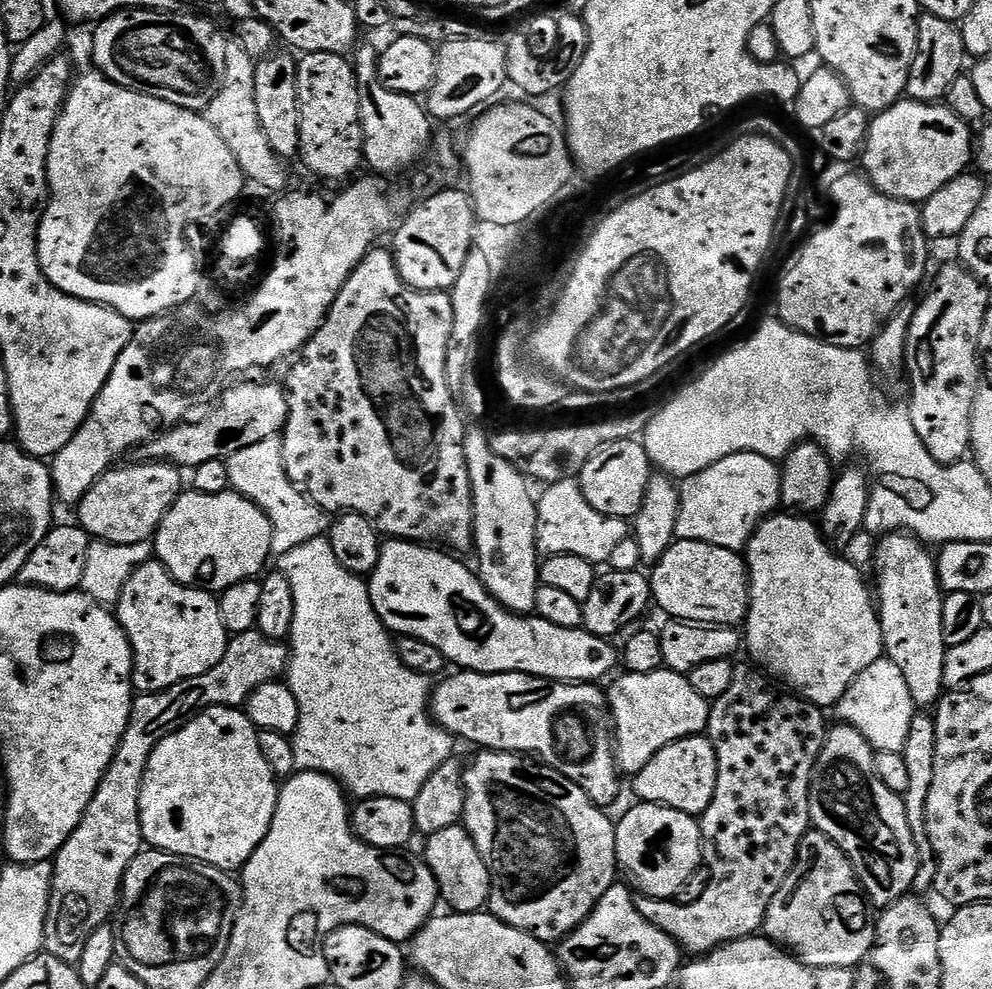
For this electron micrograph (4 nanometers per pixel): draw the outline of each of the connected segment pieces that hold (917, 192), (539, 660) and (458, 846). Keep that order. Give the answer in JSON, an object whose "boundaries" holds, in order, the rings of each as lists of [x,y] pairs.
{"boundaries":[[[[901,98],[894,106],[884,112],[877,112],[871,117],[868,125],[868,141],[862,153],[863,175],[868,181],[890,198],[923,202],[930,198],[946,182],[965,175],[967,164],[974,160],[974,132],[965,120],[951,112],[943,103],[923,104],[917,100]]],[[[385,539],[380,546],[378,566],[370,574],[367,586],[370,602],[388,631],[397,637],[418,638],[441,652],[449,665],[457,664],[457,669],[470,672],[521,672],[553,682],[600,682],[618,664],[618,650],[611,639],[596,636],[583,626],[554,626],[539,614],[518,616],[506,611],[485,590],[479,575],[473,569],[471,572],[460,560],[463,559],[436,546],[425,546],[411,540]]],[[[455,824],[427,837],[426,843],[428,845],[422,856],[434,874],[436,885],[440,887],[443,903],[448,903],[453,913],[481,911],[488,903],[488,895],[492,893],[492,876],[478,846],[474,846],[468,829]]]]}

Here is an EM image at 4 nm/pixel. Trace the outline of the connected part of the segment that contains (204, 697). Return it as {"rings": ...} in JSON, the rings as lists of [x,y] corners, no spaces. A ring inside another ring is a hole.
{"rings":[[[258,630],[243,632],[232,636],[226,646],[226,654],[218,666],[214,666],[206,674],[198,674],[194,678],[186,678],[164,692],[140,694],[133,699],[132,713],[126,726],[126,734],[122,734],[122,742],[74,834],[54,857],[52,864],[52,893],[48,903],[48,917],[44,927],[44,948],[47,955],[58,958],[70,965],[77,965],[82,958],[82,950],[86,950],[86,942],[94,930],[105,927],[109,923],[108,915],[117,911],[122,899],[124,875],[134,862],[134,858],[142,851],[140,835],[140,795],[144,785],[146,766],[150,762],[150,754],[170,734],[174,734],[192,717],[208,708],[240,708],[247,705],[250,694],[258,690],[258,686],[266,686],[279,681],[288,671],[290,648],[287,643],[271,640]]]}

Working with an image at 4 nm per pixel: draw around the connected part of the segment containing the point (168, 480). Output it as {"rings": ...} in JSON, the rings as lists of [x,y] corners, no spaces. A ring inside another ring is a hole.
{"rings":[[[143,462],[129,468],[113,467],[97,478],[94,486],[86,490],[80,500],[78,523],[88,531],[93,540],[105,540],[111,544],[149,542],[160,528],[162,518],[174,506],[182,491],[181,469],[167,462]]]}

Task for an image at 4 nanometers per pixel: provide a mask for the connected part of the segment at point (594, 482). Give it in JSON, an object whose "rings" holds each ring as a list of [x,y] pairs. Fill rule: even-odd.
{"rings":[[[639,439],[619,440],[606,446],[590,462],[586,462],[578,473],[578,483],[586,502],[607,516],[617,516],[631,521],[646,498],[646,486],[654,475],[654,465]]]}

